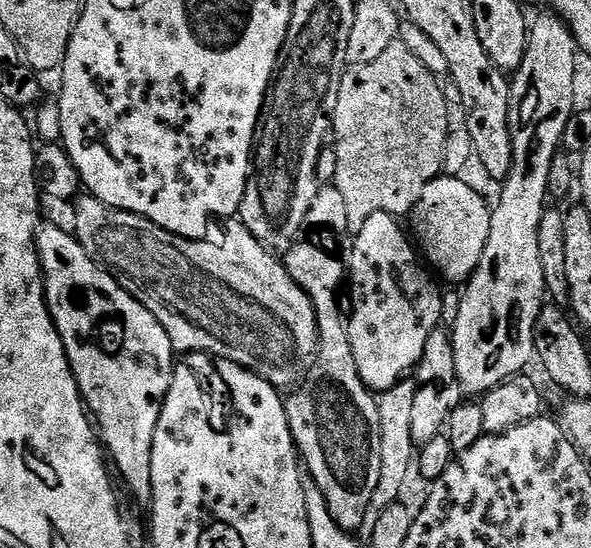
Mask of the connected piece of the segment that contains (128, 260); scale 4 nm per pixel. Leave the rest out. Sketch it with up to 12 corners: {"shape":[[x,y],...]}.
{"shape":[[84,193],[74,234],[173,352],[271,387],[320,346],[310,297],[239,219],[226,247]]}

